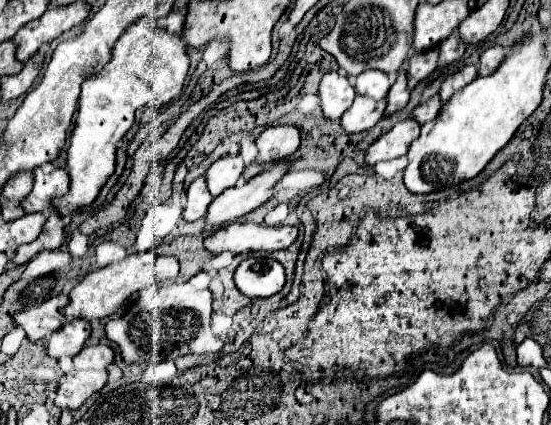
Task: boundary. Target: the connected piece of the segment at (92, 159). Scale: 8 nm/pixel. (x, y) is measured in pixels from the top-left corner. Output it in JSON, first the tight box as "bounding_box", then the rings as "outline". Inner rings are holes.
{"bounding_box":[53,17,189,215],"outline":[[[141,17],[123,33],[113,47],[113,59],[101,73],[83,83],[77,125],[67,143],[71,189],[53,203],[61,215],[67,215],[69,207],[81,209],[83,205],[93,203],[103,183],[115,171],[117,143],[135,125],[135,113],[145,105],[153,105],[155,109],[169,105],[183,89],[187,69],[189,57],[185,53],[185,41],[169,35],[165,29],[159,29],[153,17]]]}

